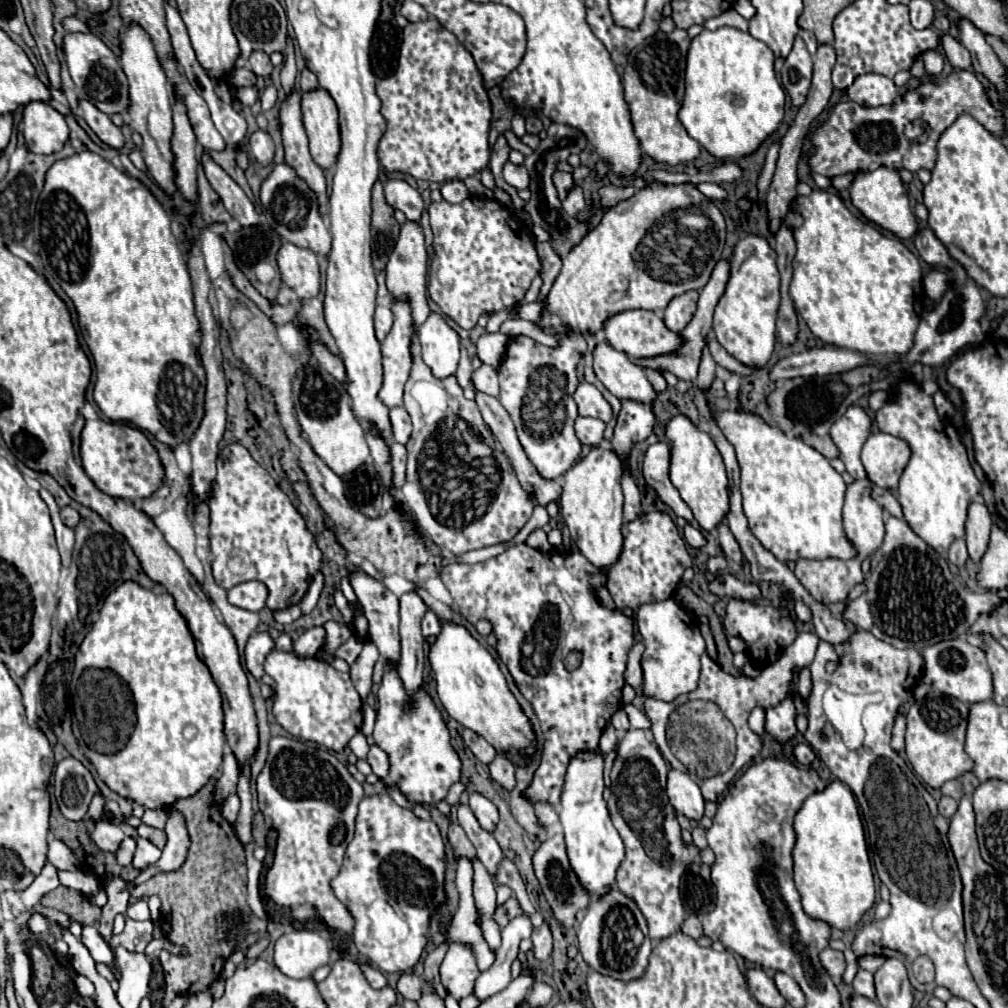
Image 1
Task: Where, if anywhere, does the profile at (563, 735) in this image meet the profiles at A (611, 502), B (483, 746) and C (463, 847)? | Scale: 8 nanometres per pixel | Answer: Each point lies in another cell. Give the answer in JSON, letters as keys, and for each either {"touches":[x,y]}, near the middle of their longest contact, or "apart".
{"A":{"touches":[590,561]},"B":"apart","C":"apart"}

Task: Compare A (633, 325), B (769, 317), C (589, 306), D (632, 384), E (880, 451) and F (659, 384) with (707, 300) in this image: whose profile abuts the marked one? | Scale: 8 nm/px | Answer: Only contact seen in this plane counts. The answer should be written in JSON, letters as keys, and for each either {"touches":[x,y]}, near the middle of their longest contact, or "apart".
{"A":{"touches":[661,353]},"B":{"touches":[721,295]},"C":{"touches":[710,274]},"D":{"touches":[637,365]},"E":"apart","F":{"touches":[654,369]}}

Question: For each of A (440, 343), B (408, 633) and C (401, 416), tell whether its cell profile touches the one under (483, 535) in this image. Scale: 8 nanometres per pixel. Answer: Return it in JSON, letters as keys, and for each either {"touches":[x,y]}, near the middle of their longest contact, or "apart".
{"A":{"touches":[427,365]},"B":"apart","C":{"touches":[411,424]}}

